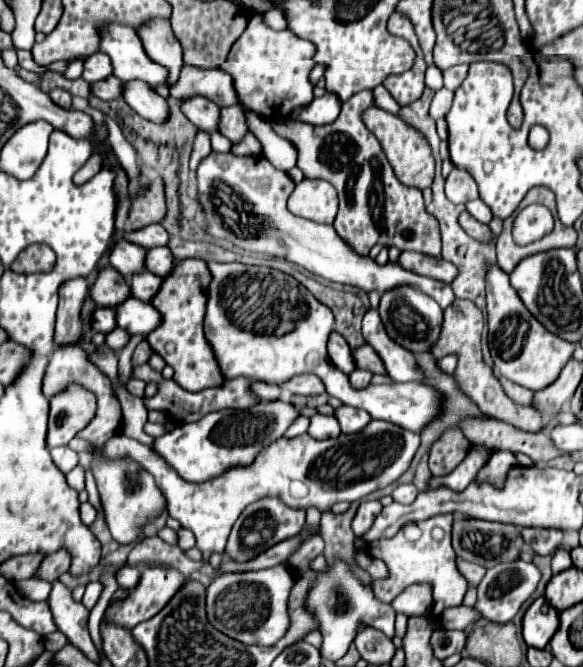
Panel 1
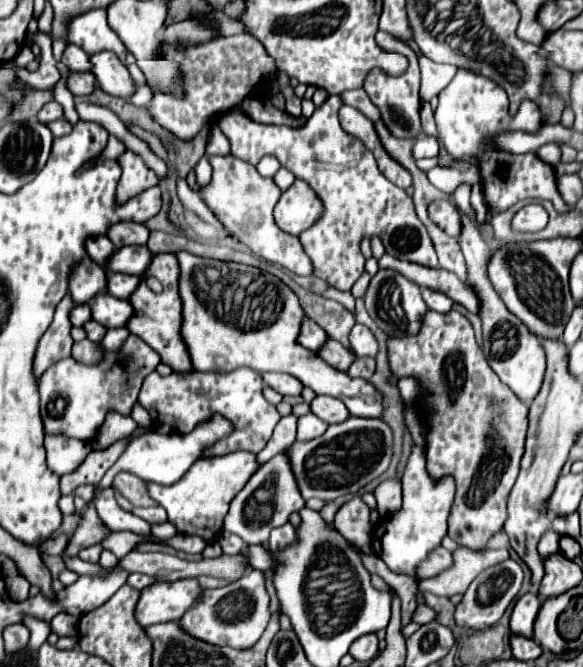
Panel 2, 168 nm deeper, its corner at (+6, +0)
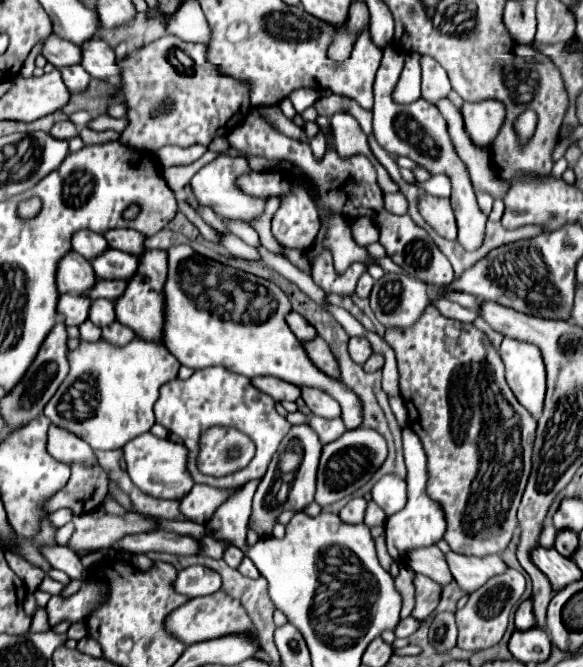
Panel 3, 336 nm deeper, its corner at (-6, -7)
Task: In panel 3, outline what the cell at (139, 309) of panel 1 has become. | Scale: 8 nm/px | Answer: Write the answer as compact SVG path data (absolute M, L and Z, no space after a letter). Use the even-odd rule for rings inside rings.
M92 300L88 320L96 326L108 326L114 322L114 304L112 300Z

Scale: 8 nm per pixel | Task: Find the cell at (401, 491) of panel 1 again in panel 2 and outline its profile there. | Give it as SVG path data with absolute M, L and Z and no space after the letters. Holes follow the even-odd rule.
M388 479L382 481L376 491L376 501L378 501L378 513L382 517L388 517L388 513L396 513L396 509L400 509L400 501L402 501L402 485L398 479Z

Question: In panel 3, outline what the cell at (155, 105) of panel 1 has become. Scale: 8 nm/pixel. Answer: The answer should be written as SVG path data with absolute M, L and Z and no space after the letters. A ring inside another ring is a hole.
M92 38L80 50L84 52L82 68L90 76L100 78L100 80L108 80L108 82L118 82L120 80L120 66L116 64L114 50L104 40Z

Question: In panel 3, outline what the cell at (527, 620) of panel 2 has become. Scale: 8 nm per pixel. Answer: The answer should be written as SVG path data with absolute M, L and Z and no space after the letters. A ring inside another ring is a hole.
M524 600L520 602L518 610L516 610L516 616L514 616L514 624L518 630L528 630L532 626L536 626L536 620L532 616L532 600Z

